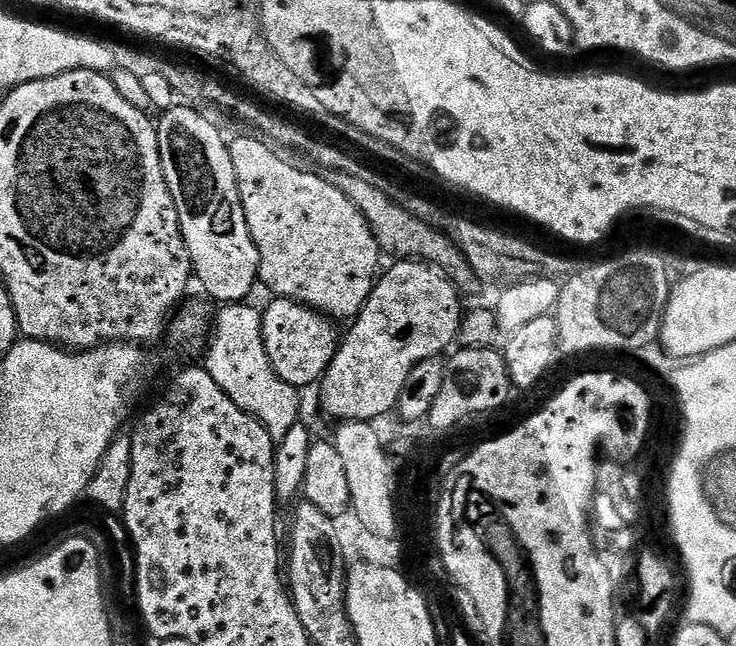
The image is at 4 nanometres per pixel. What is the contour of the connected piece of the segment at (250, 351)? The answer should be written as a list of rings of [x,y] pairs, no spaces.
[[[251,303],[226,304],[219,309],[220,313],[214,316],[214,331],[211,333],[212,345],[208,348],[208,357],[202,360],[203,367],[208,369],[210,378],[222,386],[222,390],[234,402],[234,406],[241,408],[246,414],[250,414],[272,435],[273,440],[279,441],[286,438],[286,433],[298,422],[296,416],[300,412],[300,400],[297,389],[290,387],[282,378],[276,376],[272,369],[270,358],[266,354],[266,346],[262,338],[262,312],[258,307],[251,308]]]

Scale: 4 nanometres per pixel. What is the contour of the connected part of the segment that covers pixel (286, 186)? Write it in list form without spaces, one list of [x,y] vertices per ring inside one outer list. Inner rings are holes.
[[[255,135],[252,136],[240,136],[236,141],[233,139],[230,158],[234,162],[234,174],[238,178],[246,226],[254,238],[254,246],[258,246],[259,283],[265,284],[272,291],[273,297],[297,300],[299,304],[313,308],[316,312],[323,312],[333,321],[355,320],[356,315],[364,309],[378,279],[376,267],[380,264],[382,249],[372,227],[364,221],[358,206],[354,206],[354,202],[350,202],[350,198],[331,179],[323,180],[323,175],[315,176],[312,172],[303,172],[302,169],[287,164],[275,147],[269,146]]]

